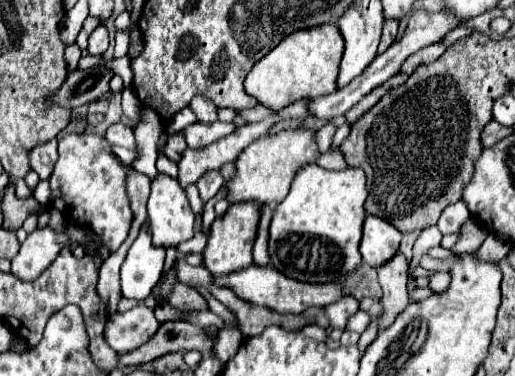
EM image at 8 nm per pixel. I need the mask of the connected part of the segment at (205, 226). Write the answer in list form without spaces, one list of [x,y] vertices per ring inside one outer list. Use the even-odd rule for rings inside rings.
[[[219,190],[219,194],[215,196],[215,198],[211,198],[207,204],[205,204],[205,212],[203,212],[203,224],[201,224],[201,230],[205,232],[205,234],[209,234],[209,228],[211,228],[211,224],[213,224],[213,220],[215,220],[215,210],[213,210],[213,202],[217,202],[219,198],[223,198],[225,196],[225,190]]]

